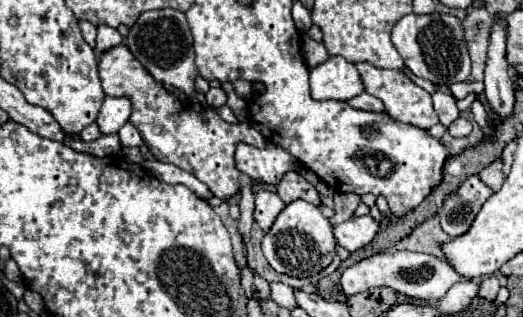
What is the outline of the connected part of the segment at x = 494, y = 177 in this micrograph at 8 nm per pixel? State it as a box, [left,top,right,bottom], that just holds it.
[480,158,504,190]

